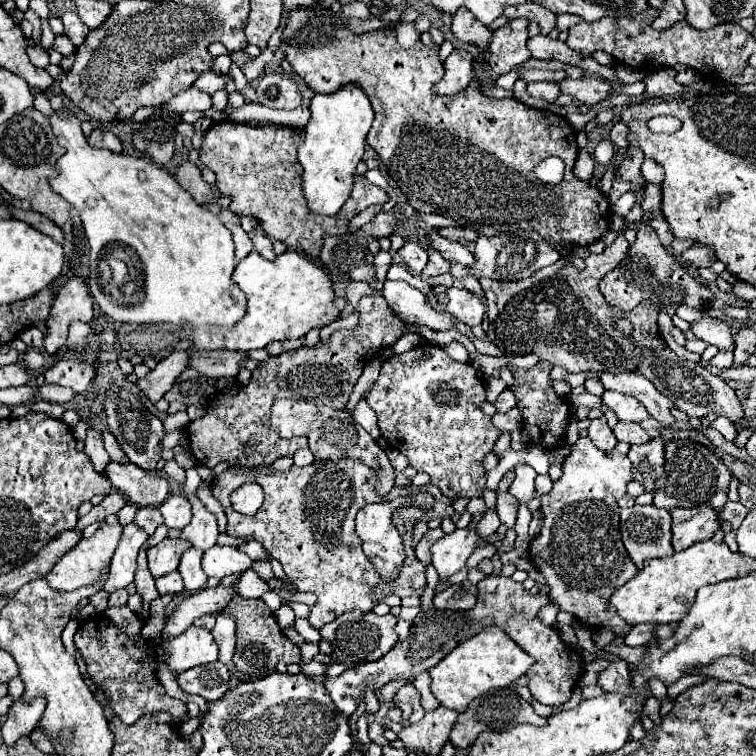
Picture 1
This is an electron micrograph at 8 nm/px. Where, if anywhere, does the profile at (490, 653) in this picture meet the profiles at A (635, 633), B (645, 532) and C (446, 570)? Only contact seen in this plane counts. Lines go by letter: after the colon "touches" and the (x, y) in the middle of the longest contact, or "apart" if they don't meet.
A: apart
B: apart
C: apart

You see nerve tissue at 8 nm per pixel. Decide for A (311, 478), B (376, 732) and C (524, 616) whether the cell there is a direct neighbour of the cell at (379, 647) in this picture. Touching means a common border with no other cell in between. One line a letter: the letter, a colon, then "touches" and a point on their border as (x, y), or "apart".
A: touches (346, 612)
B: apart
C: touches (373, 661)

